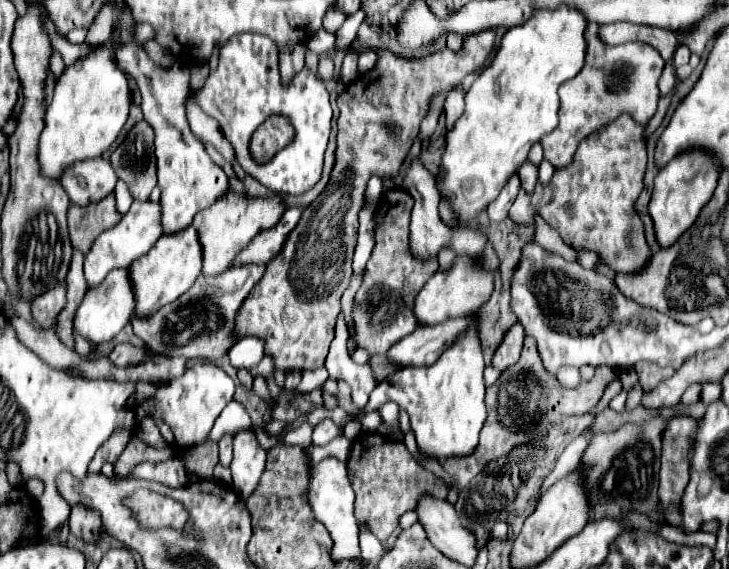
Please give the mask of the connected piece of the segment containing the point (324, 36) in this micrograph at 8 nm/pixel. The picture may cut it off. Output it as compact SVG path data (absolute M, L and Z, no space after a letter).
M321 27L315 34L312 34L308 48L318 55L319 52L335 49L335 36Z

